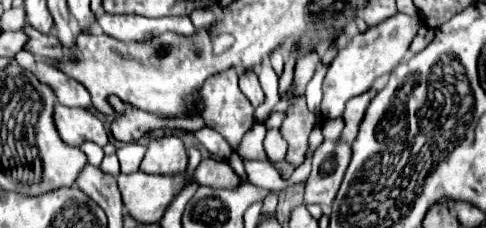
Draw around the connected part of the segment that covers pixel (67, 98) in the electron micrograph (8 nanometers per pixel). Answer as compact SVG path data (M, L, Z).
M36 61L36 71L34 73L36 73L40 83L48 85L54 91L60 105L84 107L84 109L88 109L92 105L86 87L76 83L76 79L68 77L66 73L62 73L56 65L52 65L48 61Z

